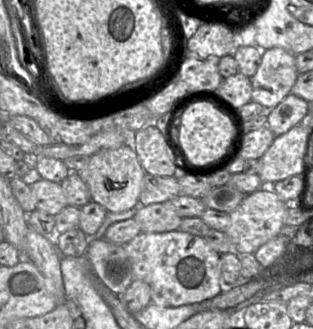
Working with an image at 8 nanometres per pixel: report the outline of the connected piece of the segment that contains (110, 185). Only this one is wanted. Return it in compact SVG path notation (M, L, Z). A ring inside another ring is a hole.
M131 143L118 148L101 149L91 155L85 168L78 175L89 189L91 200L107 212L120 213L139 206L139 197L144 185L145 170Z

